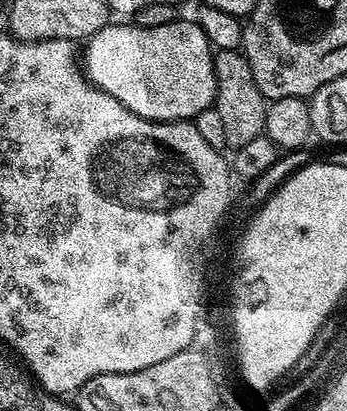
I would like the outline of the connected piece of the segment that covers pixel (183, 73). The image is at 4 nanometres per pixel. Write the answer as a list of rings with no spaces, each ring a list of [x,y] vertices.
[[[178,18],[163,26],[140,28],[135,22],[110,22],[83,44],[83,71],[97,88],[111,98],[118,100],[127,110],[144,120],[192,121],[203,110],[214,103],[217,95],[215,70],[213,69],[214,49],[207,34],[192,19]]]

